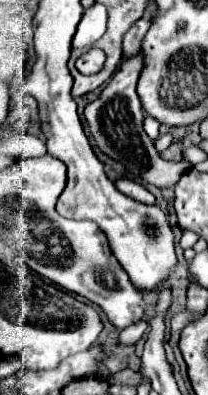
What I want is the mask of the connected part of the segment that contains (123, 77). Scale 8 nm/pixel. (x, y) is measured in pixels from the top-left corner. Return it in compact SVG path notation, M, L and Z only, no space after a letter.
M138 52L136 58L122 62L122 68L118 68L110 80L110 84L102 90L100 98L90 102L84 110L86 122L90 126L90 134L94 136L100 152L108 154L110 158L120 160L126 166L126 174L130 178L140 182L150 182L162 190L172 188L180 176L190 168L186 162L166 162L160 158L158 150L154 148L154 142L148 138L148 134L142 128L144 112L142 104L136 94L136 82L140 78L140 72L144 68L144 58L142 52Z

